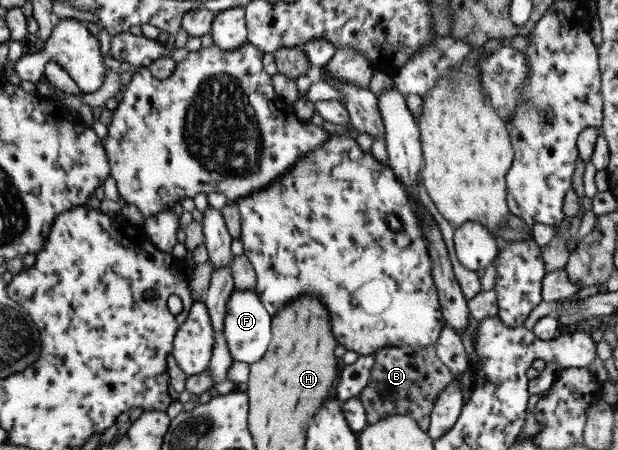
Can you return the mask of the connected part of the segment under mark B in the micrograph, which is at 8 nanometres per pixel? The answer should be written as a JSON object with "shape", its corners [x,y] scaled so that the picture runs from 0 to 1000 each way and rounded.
{"shape":[[[659,764],[620,771],[604,789],[607,800],[595,858],[583,871],[579,884],[592,918],[592,947],[647,922],[668,929],[678,942],[678,951],[691,960],[707,880],[733,840],[723,811],[707,791],[706,767],[678,773]]]}

